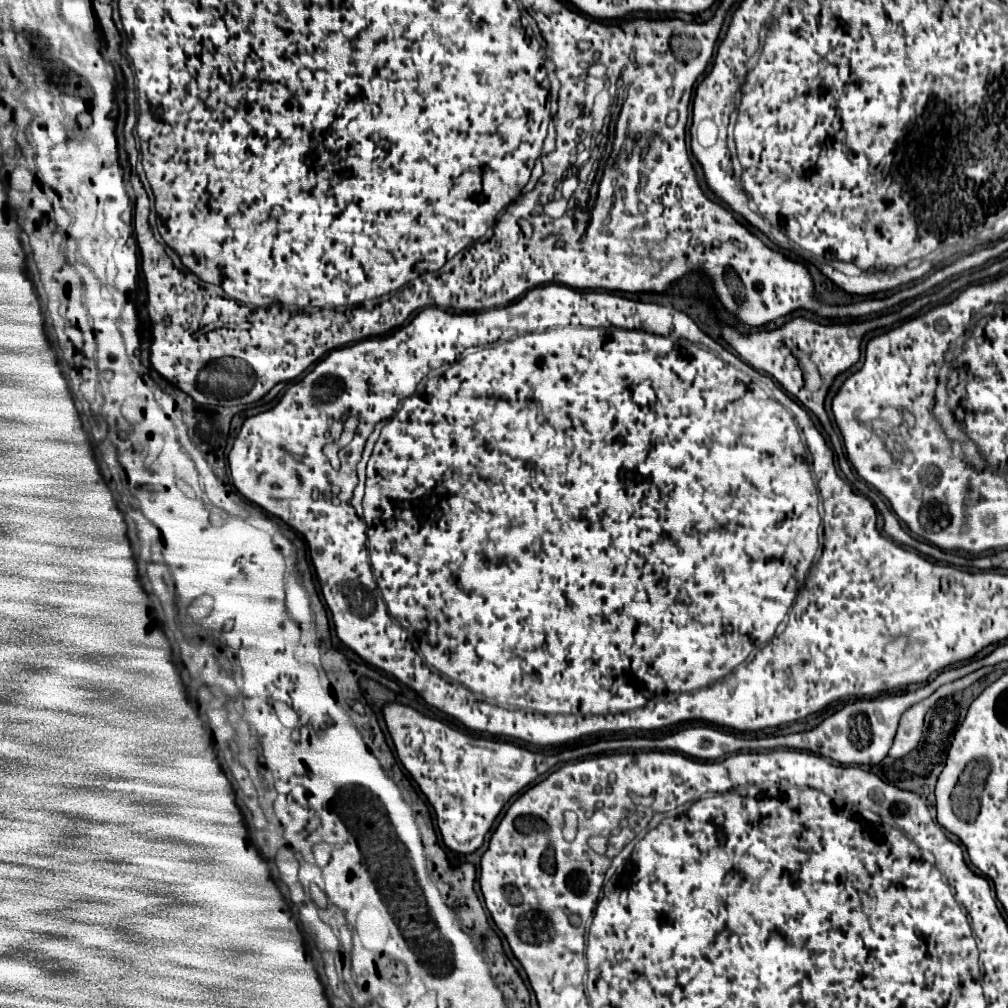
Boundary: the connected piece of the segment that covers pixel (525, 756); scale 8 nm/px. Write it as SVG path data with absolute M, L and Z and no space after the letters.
M402 704L384 706L384 720L400 762L436 810L444 844L458 854L478 850L504 804L522 788L550 772L558 762L556 756L532 752L511 742L487 736L472 738Z

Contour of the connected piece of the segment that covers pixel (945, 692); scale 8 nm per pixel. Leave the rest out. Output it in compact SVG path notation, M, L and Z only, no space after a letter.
M980 668L980 670L976 670L976 672L968 674L968 676L964 676L964 678L956 680L956 682L952 682L952 684L946 684L946 686L942 686L938 692L934 692L930 698L922 700L920 704L916 704L916 706L912 706L908 712L904 712L904 716L902 716L902 720L900 720L900 726L898 726L898 734L896 734L894 744L892 744L892 748L890 748L890 756L892 756L892 758L902 758L902 756L910 754L912 750L916 750L918 744L920 744L920 740L922 740L922 736L924 736L924 716L926 716L926 712L928 712L938 700L942 700L944 696L950 696L950 694L956 692L956 690L968 688L970 684L974 684L978 678L986 676L988 672L990 672L988 668Z

